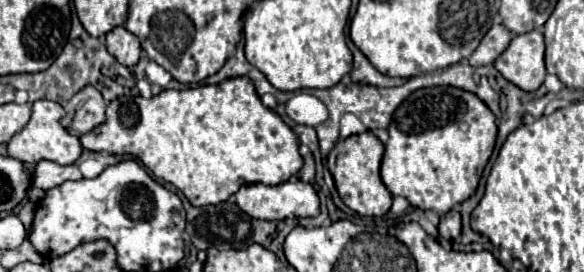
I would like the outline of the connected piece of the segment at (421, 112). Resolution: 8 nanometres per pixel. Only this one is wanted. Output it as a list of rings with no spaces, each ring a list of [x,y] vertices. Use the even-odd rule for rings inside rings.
[[[454,86],[416,90],[396,108],[396,114],[388,126],[390,140],[386,142],[386,152],[382,158],[382,182],[392,196],[402,196],[420,210],[432,210],[438,216],[444,216],[452,206],[468,200],[476,192],[482,172],[492,156],[496,132],[494,114],[476,94]]]

